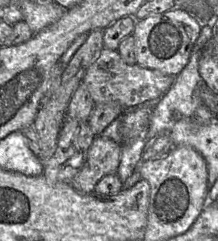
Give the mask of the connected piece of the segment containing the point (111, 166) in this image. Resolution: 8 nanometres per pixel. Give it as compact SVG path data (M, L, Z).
M103 135L96 136L88 150L86 163L72 180L73 188L83 194L93 192L101 178L117 172L121 152L119 143Z

